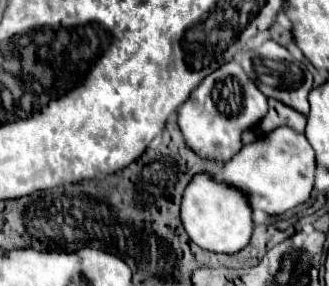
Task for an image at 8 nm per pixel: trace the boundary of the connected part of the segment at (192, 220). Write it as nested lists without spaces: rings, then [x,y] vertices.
[[[196,175],[190,187],[186,187],[180,219],[190,241],[202,247],[204,251],[212,251],[212,253],[238,253],[248,245],[250,235],[254,231],[252,211],[250,207],[246,207],[246,199],[242,199],[238,191],[230,191],[230,187],[222,187],[222,183],[218,183],[210,175]]]

